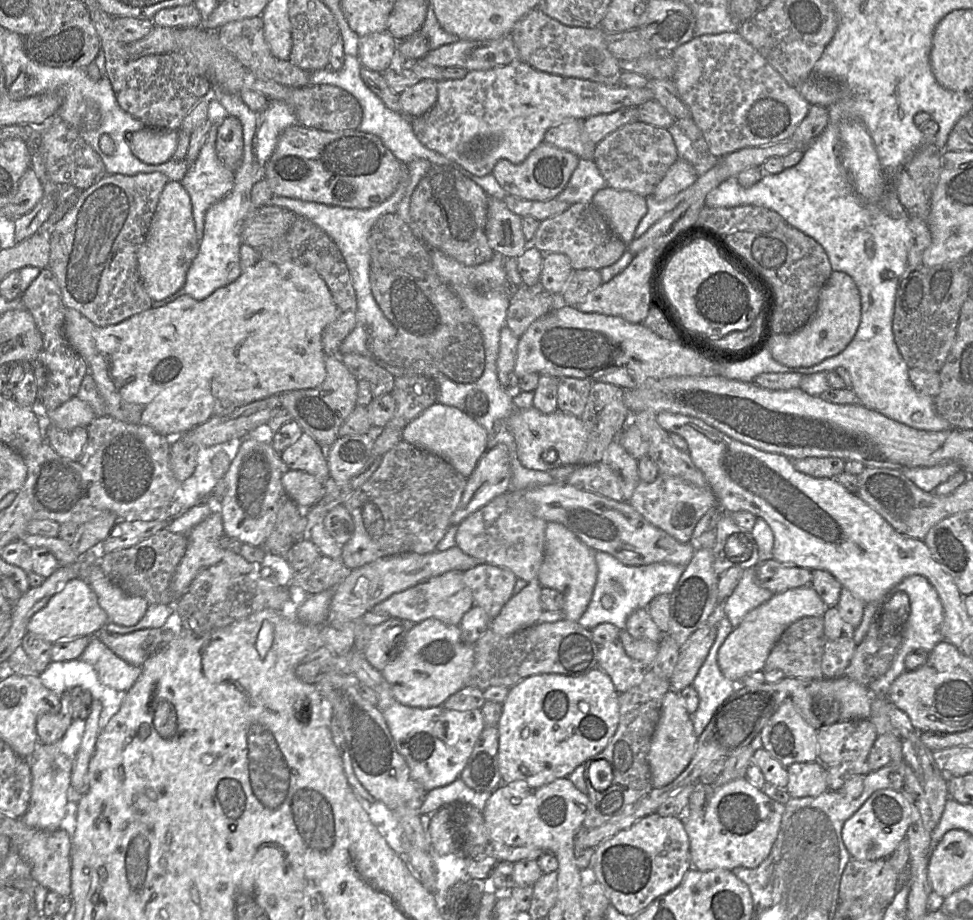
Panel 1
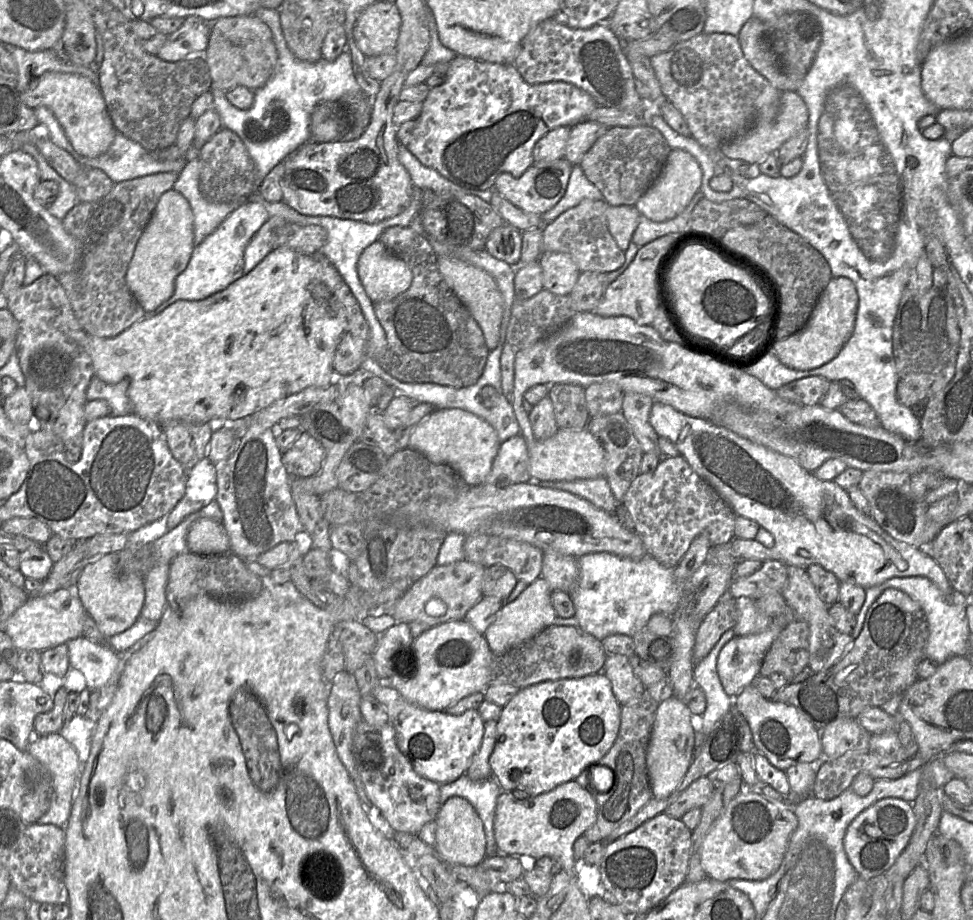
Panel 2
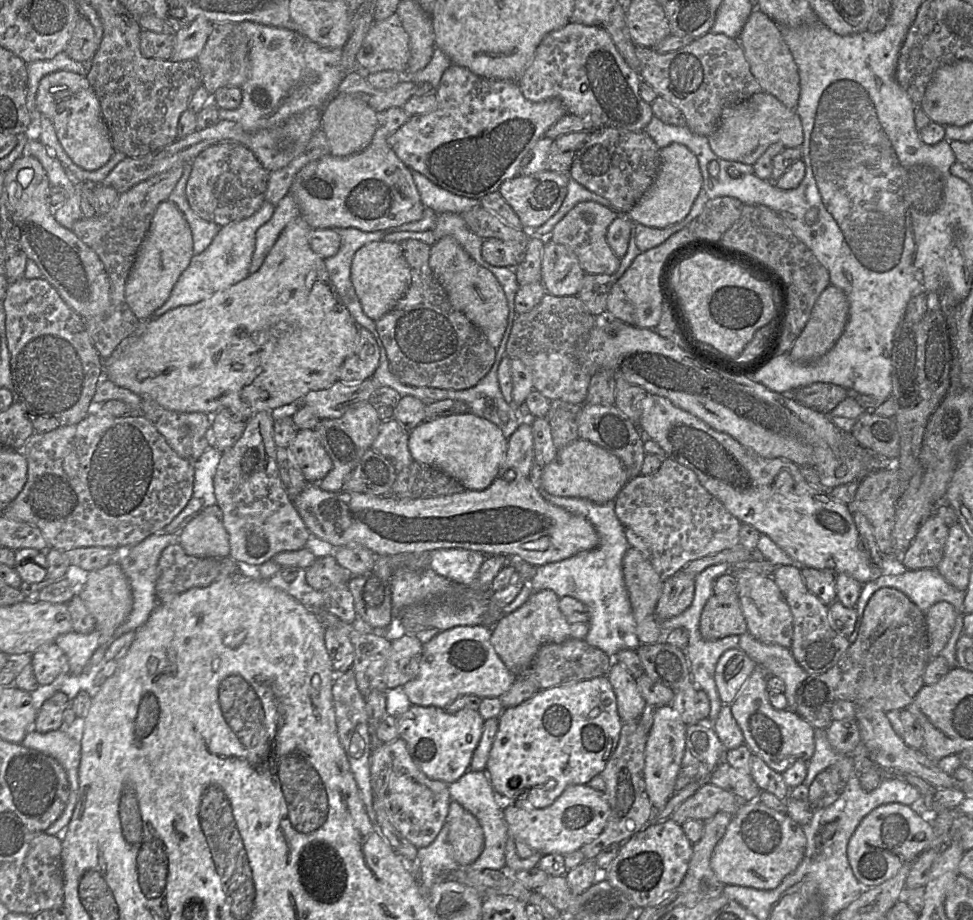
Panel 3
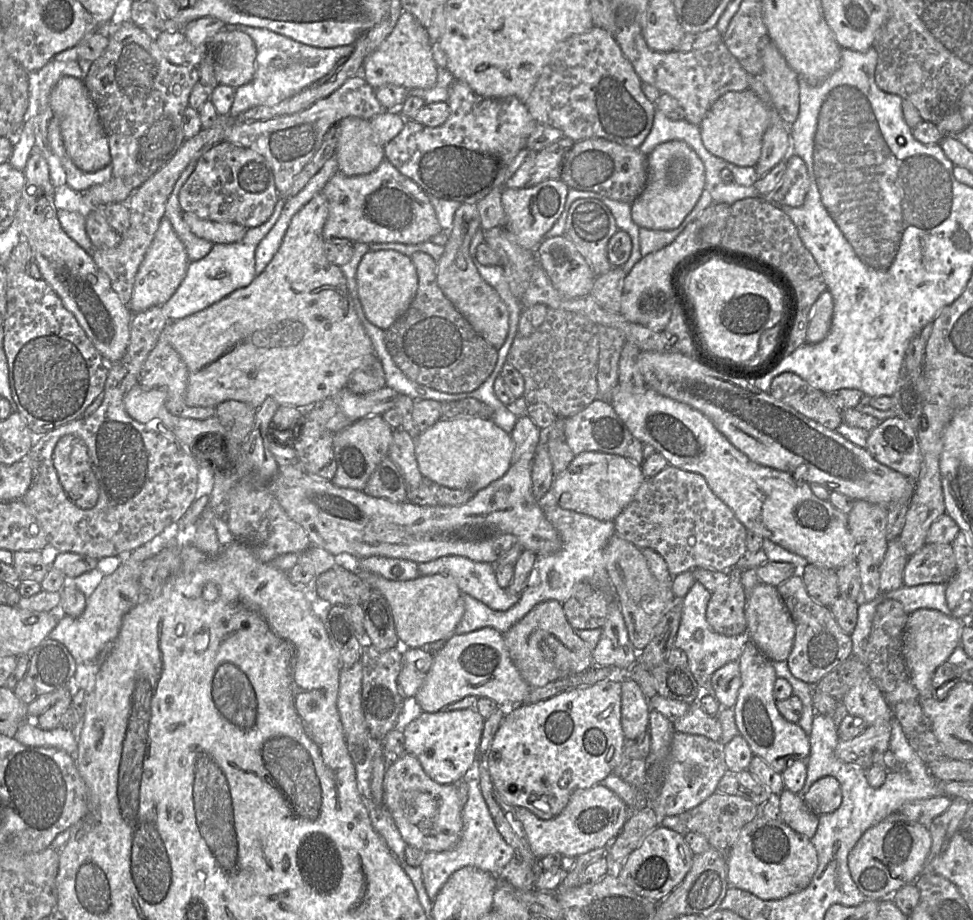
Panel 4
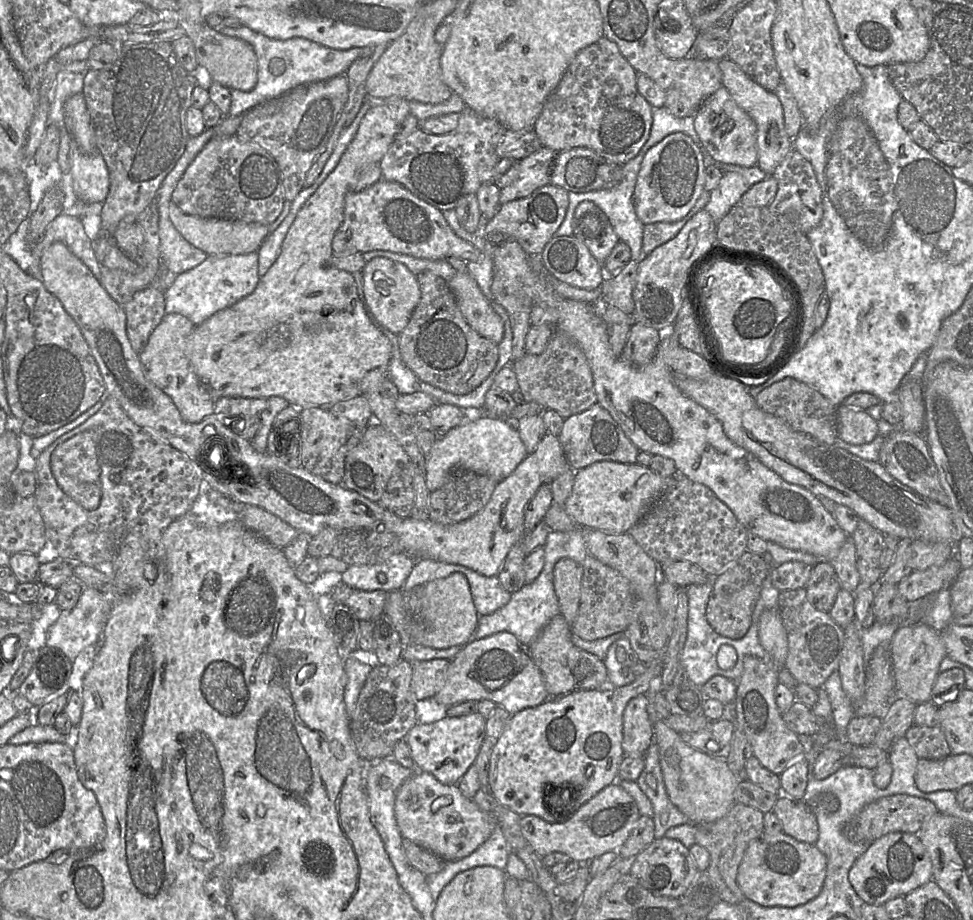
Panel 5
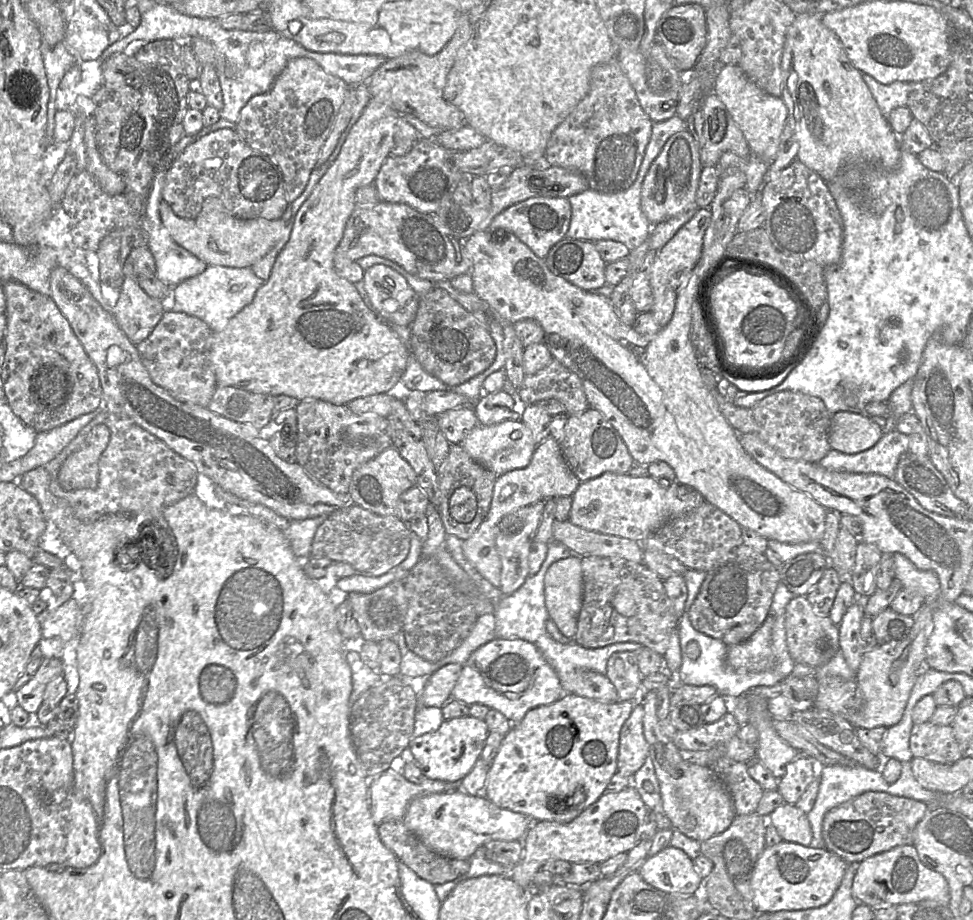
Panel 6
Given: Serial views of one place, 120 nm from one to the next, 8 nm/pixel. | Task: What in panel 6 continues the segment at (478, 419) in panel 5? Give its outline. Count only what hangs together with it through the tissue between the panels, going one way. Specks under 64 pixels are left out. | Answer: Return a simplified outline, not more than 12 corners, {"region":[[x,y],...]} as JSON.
{"region":[[521,419],[478,424],[459,444],[497,476],[529,465]]}

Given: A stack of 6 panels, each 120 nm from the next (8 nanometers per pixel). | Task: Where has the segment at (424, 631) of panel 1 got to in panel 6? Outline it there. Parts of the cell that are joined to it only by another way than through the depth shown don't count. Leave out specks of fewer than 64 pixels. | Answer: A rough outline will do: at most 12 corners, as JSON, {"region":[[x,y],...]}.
{"region":[[495,638],[462,665],[451,699],[513,726],[564,690],[534,645]]}

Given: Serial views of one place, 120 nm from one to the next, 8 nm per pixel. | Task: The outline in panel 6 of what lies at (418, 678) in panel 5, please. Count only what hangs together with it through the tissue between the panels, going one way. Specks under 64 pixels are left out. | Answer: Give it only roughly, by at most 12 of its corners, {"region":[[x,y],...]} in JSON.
{"region":[[462,665],[442,666],[425,679],[419,704],[442,708]]}

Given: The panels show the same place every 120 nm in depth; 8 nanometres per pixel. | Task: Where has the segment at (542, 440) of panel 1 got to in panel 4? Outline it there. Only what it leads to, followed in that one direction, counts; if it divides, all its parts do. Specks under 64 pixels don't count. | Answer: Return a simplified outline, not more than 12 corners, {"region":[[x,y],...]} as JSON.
{"region":[[586,451],[554,476],[563,509],[614,521],[645,480],[641,466]]}

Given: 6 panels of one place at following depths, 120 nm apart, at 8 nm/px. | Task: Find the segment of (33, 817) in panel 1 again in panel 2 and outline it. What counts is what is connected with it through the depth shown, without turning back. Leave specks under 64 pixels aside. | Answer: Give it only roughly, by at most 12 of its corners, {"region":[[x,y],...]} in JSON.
{"region":[[59,733],[35,735],[28,752],[52,776],[49,809],[37,821],[65,829],[81,762]]}

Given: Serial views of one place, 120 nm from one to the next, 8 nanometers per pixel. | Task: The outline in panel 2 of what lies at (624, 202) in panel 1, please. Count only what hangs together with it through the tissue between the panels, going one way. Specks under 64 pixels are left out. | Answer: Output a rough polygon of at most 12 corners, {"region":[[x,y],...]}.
{"region":[[635,205],[608,206],[609,232],[626,251],[639,224]]}

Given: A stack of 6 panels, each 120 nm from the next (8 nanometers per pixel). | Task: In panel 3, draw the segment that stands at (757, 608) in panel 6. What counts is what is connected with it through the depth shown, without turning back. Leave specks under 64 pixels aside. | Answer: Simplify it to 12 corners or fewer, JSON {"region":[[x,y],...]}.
{"region":[[737,592],[702,610],[705,640],[748,632]]}

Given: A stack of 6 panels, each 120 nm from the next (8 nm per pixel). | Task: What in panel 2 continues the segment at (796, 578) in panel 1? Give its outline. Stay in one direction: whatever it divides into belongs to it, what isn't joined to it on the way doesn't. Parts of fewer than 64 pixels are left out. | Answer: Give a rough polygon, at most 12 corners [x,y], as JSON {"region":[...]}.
{"region":[[765,561],[752,575],[733,578],[727,595],[756,600],[781,593],[787,566]]}

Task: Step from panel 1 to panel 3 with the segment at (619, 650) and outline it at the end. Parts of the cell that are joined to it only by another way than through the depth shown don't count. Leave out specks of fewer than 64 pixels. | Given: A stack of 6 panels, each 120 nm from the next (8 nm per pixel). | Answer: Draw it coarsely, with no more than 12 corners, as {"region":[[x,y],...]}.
{"region":[[613,661],[606,678],[622,723],[646,706],[635,678]]}

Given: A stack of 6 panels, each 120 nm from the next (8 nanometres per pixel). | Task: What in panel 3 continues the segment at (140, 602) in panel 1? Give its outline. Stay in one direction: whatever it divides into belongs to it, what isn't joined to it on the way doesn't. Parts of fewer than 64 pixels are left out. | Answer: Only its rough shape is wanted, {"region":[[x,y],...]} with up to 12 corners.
{"region":[[119,563],[88,572],[79,597],[104,644],[126,621],[132,589]]}

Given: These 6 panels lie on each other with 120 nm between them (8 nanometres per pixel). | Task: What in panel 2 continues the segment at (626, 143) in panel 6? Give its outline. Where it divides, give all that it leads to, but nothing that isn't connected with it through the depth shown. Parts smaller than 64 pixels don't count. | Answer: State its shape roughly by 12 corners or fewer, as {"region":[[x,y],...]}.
{"region":[[546,19],[513,64],[599,107],[642,112],[623,42],[607,23]]}

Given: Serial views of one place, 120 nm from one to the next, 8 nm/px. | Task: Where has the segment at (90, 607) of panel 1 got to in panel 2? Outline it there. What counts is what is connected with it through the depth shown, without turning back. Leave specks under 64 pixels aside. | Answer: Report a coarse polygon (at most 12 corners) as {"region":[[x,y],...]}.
{"region":[[74,588],[31,595],[3,623],[18,650],[83,636]]}

